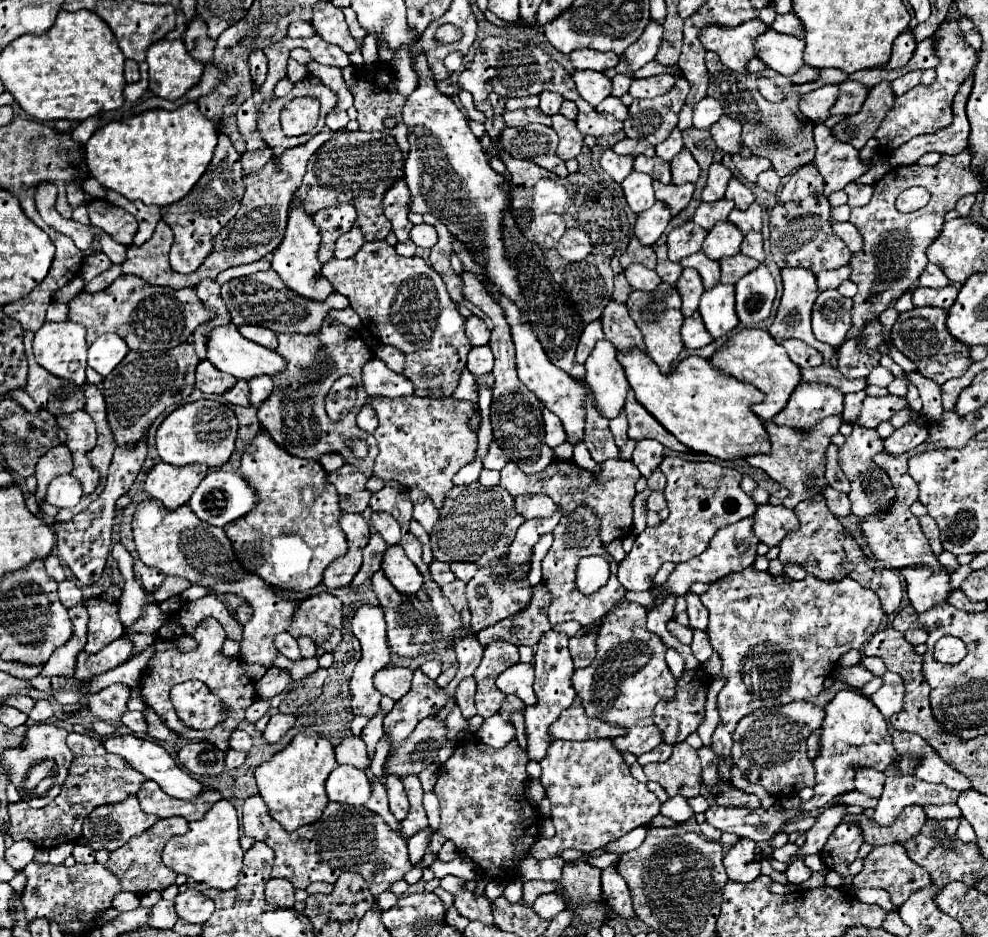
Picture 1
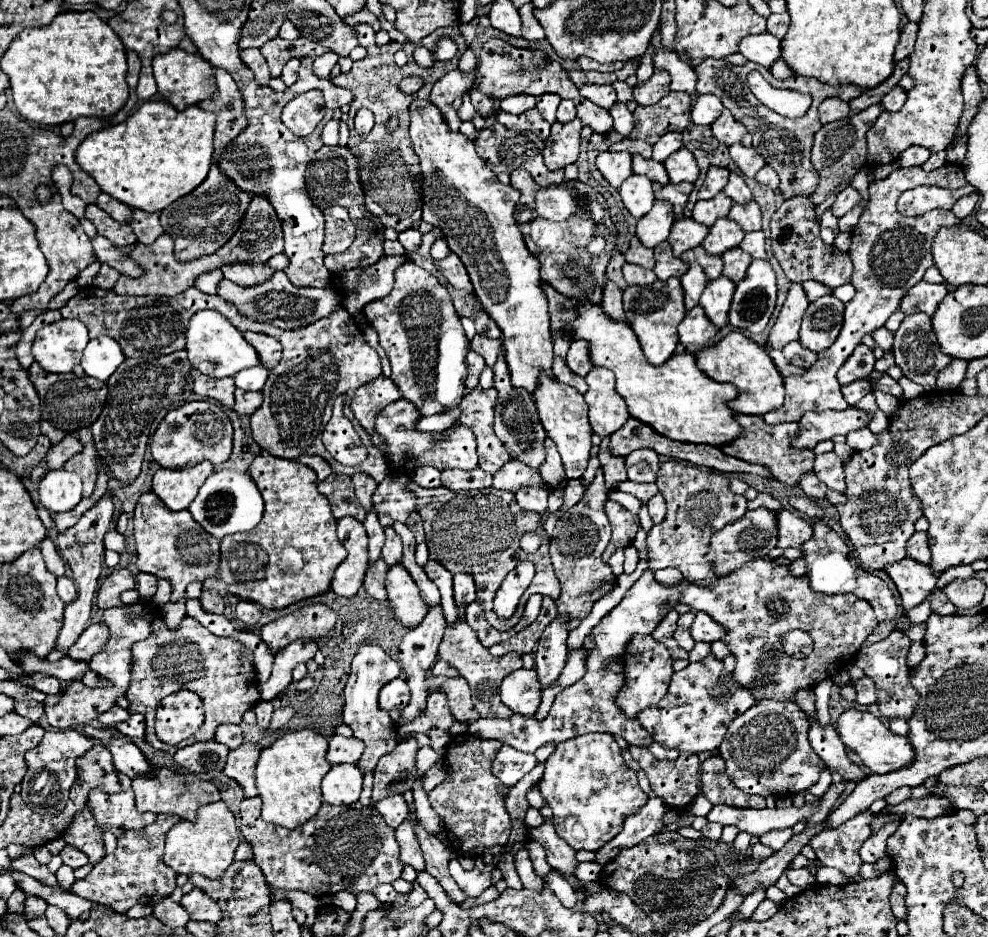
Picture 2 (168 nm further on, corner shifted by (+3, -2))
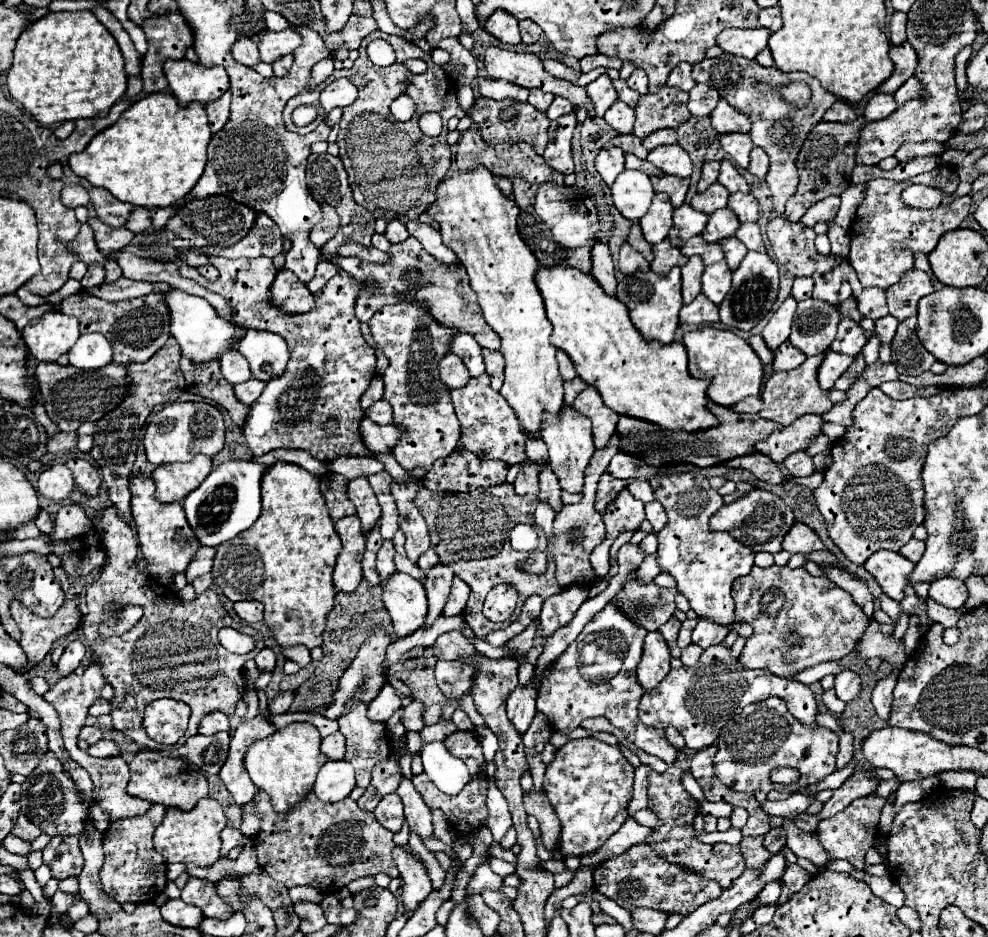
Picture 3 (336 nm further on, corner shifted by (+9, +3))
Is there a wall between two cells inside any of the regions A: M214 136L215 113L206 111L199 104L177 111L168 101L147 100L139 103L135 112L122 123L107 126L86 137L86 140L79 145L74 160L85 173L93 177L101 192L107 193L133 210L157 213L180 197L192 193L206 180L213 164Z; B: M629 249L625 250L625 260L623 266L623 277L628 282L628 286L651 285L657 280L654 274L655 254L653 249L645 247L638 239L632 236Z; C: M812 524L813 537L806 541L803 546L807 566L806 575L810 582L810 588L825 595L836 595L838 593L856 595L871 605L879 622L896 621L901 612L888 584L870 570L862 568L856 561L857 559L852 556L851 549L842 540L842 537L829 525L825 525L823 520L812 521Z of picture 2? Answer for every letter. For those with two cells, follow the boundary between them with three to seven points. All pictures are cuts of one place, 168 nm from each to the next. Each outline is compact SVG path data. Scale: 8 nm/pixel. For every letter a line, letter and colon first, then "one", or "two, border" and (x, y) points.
A: one
B: two, border (627, 262), (634, 262), (643, 268), (652, 270)
C: one

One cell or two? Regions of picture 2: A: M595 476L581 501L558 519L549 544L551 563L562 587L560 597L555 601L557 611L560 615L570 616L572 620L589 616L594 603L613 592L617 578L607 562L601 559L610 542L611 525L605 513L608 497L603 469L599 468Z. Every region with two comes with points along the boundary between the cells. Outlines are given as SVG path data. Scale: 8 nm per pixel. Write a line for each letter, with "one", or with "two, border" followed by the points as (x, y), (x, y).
A: one

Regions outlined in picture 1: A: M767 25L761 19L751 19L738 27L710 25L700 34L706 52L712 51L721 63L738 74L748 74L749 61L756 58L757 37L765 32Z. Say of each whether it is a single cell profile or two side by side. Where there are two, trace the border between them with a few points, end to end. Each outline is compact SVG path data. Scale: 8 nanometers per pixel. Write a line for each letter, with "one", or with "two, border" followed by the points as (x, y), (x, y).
A: one

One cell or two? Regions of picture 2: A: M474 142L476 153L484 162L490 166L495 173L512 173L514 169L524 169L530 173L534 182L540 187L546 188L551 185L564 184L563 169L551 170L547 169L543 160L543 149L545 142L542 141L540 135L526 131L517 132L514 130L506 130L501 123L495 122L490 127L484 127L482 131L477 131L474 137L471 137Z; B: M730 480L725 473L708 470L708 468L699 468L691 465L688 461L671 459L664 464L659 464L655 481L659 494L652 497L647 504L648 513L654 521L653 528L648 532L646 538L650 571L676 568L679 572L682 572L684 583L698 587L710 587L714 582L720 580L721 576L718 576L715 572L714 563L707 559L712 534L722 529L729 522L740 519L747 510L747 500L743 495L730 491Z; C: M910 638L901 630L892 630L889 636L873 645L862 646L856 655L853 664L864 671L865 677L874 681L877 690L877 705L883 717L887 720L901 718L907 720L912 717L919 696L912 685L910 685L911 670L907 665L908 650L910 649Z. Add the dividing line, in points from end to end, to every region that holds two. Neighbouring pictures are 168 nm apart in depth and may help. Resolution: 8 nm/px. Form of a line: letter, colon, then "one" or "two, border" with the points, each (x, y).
A: one
B: two, border (659, 493), (665, 503), (666, 514), (662, 520), (654, 524)
C: one

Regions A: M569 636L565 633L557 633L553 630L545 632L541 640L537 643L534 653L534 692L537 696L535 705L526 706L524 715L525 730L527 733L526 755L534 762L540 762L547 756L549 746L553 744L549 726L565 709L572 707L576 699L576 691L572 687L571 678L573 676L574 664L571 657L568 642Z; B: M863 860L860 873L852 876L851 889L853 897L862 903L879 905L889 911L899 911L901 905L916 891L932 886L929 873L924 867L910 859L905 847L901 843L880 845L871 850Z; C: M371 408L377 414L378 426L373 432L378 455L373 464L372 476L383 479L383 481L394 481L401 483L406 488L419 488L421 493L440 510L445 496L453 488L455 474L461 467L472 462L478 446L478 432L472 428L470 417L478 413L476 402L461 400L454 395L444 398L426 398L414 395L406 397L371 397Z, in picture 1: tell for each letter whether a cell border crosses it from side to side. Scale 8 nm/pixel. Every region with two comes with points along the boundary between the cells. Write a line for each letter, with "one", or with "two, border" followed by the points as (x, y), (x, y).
A: one
B: two, border (852, 889), (863, 886), (881, 888), (890, 896), (890, 902), (897, 909)
C: one

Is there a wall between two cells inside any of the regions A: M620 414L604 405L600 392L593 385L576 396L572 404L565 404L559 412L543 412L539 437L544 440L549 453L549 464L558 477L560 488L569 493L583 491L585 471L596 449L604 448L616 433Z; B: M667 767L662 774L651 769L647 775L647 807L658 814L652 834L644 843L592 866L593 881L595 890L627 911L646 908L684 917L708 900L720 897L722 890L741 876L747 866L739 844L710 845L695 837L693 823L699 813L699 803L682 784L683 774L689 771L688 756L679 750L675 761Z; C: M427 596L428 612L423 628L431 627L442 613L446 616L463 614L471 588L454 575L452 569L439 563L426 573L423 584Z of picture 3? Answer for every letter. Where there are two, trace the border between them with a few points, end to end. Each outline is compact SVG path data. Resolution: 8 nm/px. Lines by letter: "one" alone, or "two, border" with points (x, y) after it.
A: two, border (570, 405), (585, 415), (590, 421), (592, 440), (596, 448)
B: two, border (644, 841), (669, 861), (679, 863), (688, 870), (700, 871), (714, 879), (722, 889)
C: two, border (455, 576), (451, 581), (450, 591), (442, 608), (443, 612)

